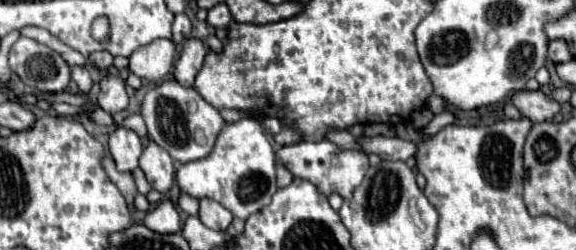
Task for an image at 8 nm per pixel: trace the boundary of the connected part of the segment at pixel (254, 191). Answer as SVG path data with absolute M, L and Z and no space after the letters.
M245 116L237 122L229 122L217 136L213 152L201 160L193 160L183 164L177 170L177 184L181 192L193 198L211 198L223 204L233 216L245 220L253 212L261 210L269 204L273 192L277 192L275 184L275 150L267 140L261 122L253 116Z

